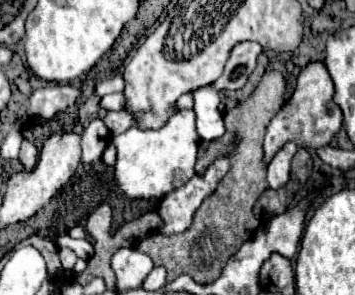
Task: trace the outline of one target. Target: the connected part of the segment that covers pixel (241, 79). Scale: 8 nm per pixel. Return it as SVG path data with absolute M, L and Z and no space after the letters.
M252 41L238 43L232 49L232 55L226 63L222 77L214 83L214 89L218 89L218 91L222 91L222 89L230 89L230 91L242 89L246 85L250 73L254 71L256 59L258 59L260 53L262 53L262 47L258 43L252 43Z

